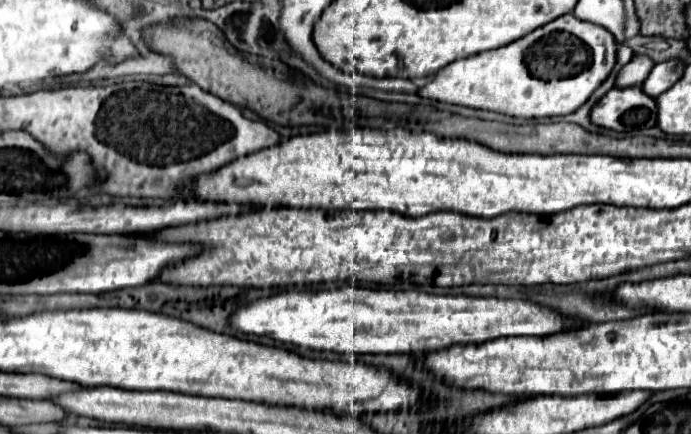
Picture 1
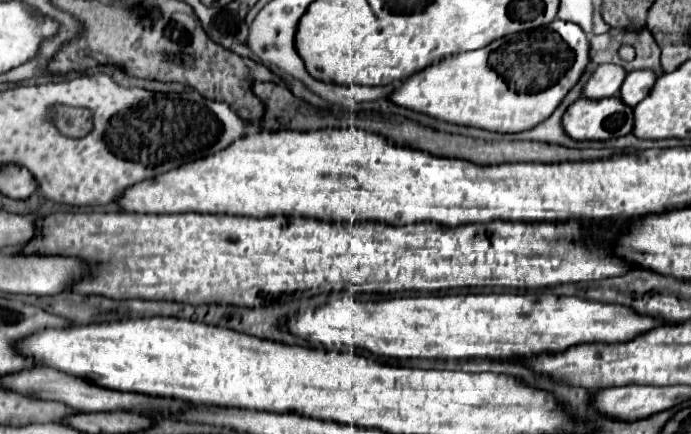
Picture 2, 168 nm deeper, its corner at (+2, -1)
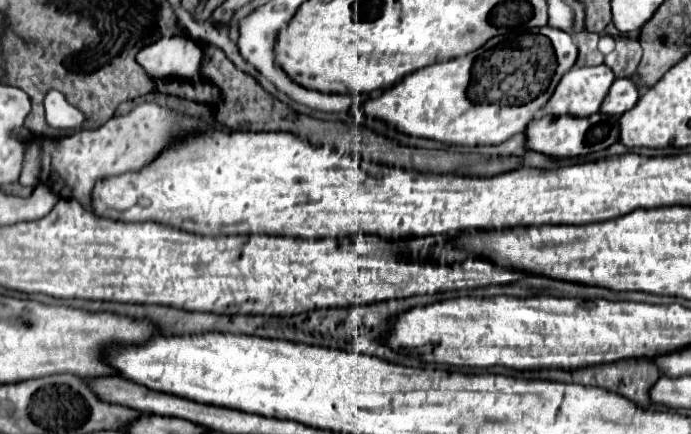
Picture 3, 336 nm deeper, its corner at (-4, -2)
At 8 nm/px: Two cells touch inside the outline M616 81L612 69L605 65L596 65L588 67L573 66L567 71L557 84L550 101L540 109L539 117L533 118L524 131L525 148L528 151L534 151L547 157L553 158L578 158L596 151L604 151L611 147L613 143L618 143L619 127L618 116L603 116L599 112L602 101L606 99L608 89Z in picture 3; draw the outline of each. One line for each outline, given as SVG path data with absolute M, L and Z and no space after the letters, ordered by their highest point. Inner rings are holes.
M573 66L561 77L553 95L550 97L550 101L547 101L546 105L540 109L539 116L590 117L590 115L599 112L599 107L602 105L602 101L606 99L608 89L611 88L614 81L616 81L614 73L608 66Z
M600 112L590 117L553 117L539 116L533 118L524 131L525 148L547 157L578 158L596 151L604 151L613 143L618 143L618 116L603 116Z

